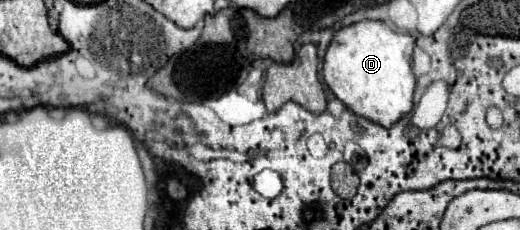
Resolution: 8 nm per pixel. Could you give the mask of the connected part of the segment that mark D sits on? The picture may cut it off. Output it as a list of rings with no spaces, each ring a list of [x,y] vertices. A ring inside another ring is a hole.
[[[360,21],[342,27],[330,41],[322,75],[332,93],[356,115],[362,115],[382,127],[390,127],[402,115],[412,111],[414,73],[412,73],[414,37],[392,31],[382,21]]]

